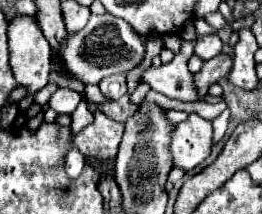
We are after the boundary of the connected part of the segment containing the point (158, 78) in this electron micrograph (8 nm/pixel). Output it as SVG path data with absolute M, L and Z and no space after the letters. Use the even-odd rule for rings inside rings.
M182 40L180 52L174 56L170 64L162 64L160 68L148 68L142 74L142 82L148 82L152 90L182 102L204 102L206 96L200 96L194 86L194 74L188 70L188 60L194 54L196 42Z

